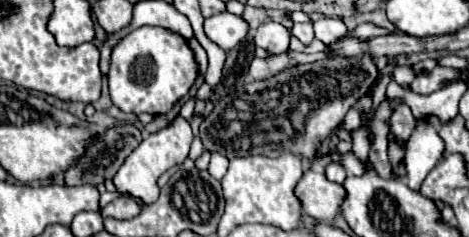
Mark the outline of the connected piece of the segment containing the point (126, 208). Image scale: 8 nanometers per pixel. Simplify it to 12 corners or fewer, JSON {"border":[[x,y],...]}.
{"border":[[119,197],[101,209],[103,217],[129,219],[141,207],[133,199]]}

